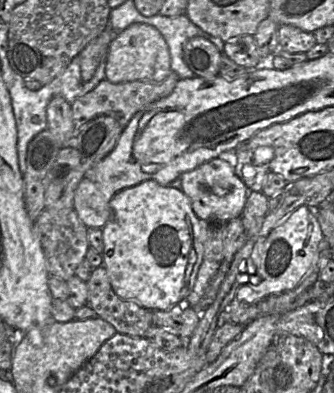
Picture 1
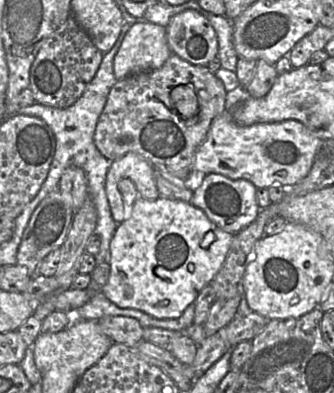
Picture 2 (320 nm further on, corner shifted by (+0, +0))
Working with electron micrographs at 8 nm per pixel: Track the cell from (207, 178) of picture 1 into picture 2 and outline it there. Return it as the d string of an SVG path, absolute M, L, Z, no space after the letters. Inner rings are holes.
M210 173L201 177L201 183L194 190L191 203L202 209L220 229L237 234L253 223L261 210L257 202L257 189L248 180L232 180L221 174Z

